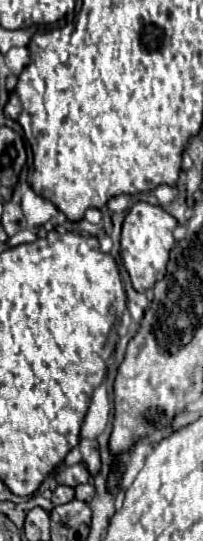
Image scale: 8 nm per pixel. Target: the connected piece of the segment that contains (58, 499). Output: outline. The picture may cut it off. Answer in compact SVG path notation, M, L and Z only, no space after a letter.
M60 485L60 487L56 487L54 493L52 493L52 503L54 503L54 505L64 505L64 503L68 503L68 501L72 501L72 499L74 499L74 489L72 489L72 487Z

